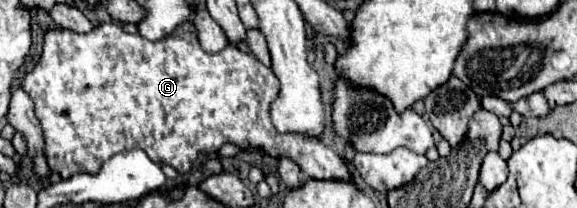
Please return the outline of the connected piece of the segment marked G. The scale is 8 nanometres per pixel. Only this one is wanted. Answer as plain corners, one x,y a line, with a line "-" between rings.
189,21
155,43
141,35
125,33
117,23
103,23
85,35
63,27
49,29
43,37
41,59
35,69
27,73
21,87
35,103
35,115
45,137
47,165
63,179
77,173
97,175
103,163
117,155
117,151
131,151
133,147
141,147
155,163
171,165
179,173
189,173
199,153
217,153
225,143
235,143
243,149
263,147
267,155
277,159
289,157
311,179
351,177
343,159
317,137
281,135
273,127
269,107
273,99
277,99
277,77
269,67
233,45
227,45
215,55
205,53

